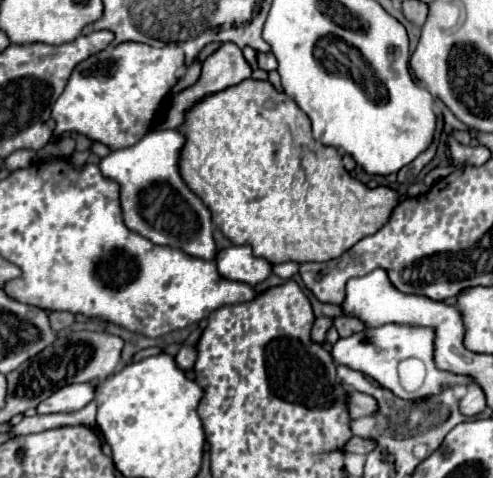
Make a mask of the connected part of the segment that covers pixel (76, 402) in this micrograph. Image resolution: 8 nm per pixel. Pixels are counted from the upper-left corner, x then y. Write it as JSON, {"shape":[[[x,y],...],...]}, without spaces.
{"shape":[[[84,382],[84,384],[72,384],[60,388],[56,394],[46,398],[44,402],[38,404],[38,414],[50,414],[50,412],[76,412],[82,410],[92,398],[94,398],[94,384]]]}

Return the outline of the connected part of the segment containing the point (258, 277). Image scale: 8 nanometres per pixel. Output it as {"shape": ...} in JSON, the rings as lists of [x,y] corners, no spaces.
{"shape":[[[230,246],[216,256],[218,272],[236,282],[256,286],[272,274],[272,264],[266,258],[256,258],[250,246]]]}

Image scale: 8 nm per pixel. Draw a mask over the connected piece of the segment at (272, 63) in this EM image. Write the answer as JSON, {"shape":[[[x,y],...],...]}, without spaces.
{"shape":[[[258,52],[256,54],[256,60],[258,60],[258,68],[262,68],[262,70],[266,70],[266,72],[270,72],[270,70],[274,70],[276,68],[276,56],[272,54],[272,52],[268,52],[268,54],[264,54],[264,52]]]}

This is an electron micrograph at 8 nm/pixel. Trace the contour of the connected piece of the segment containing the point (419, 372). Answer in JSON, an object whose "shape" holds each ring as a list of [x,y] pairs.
{"shape":[[[384,324],[372,330],[362,330],[348,338],[340,338],[332,348],[332,358],[336,364],[344,364],[374,378],[380,386],[388,388],[392,394],[404,400],[420,400],[436,396],[446,388],[456,384],[474,382],[472,376],[450,374],[434,364],[434,336],[436,332],[426,326],[408,324]]]}

